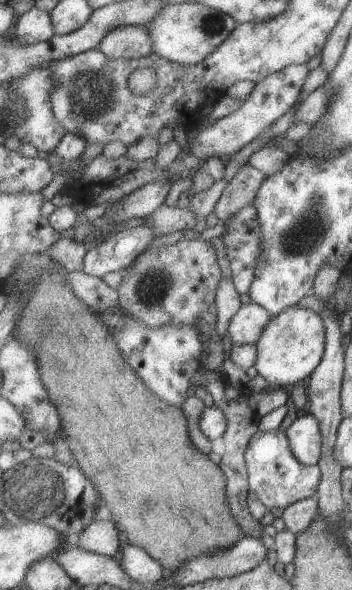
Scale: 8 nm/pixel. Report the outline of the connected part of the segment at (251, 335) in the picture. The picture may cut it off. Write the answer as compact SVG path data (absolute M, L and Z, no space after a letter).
M254 301L241 306L241 310L231 320L228 333L232 342L243 344L258 344L263 332L271 322L271 312Z

